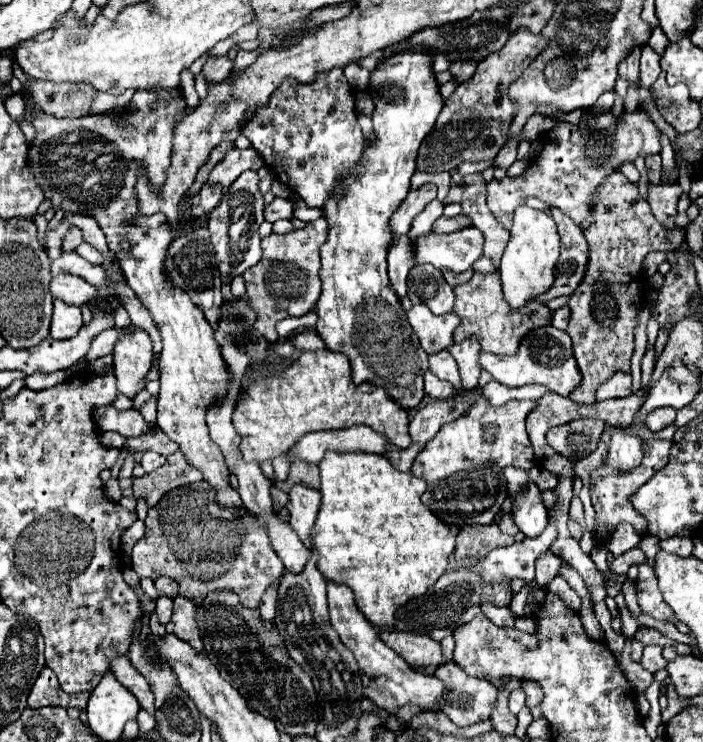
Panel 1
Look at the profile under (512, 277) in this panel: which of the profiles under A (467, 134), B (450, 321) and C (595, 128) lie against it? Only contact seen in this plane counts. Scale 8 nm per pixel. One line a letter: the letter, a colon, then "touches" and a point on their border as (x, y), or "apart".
A: apart
B: apart
C: touches (513, 216)

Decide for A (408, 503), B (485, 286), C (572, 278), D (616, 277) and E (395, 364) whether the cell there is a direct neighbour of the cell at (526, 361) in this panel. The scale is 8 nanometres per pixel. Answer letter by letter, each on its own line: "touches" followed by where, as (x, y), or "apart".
A: apart
B: touches (518, 345)
C: apart
D: touches (575, 361)
E: apart

